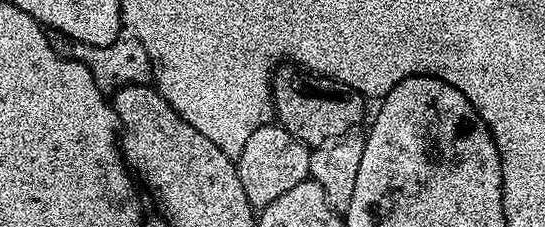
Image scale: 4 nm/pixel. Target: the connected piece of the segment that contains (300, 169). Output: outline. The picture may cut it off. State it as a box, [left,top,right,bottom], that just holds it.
[237,123,312,211]

